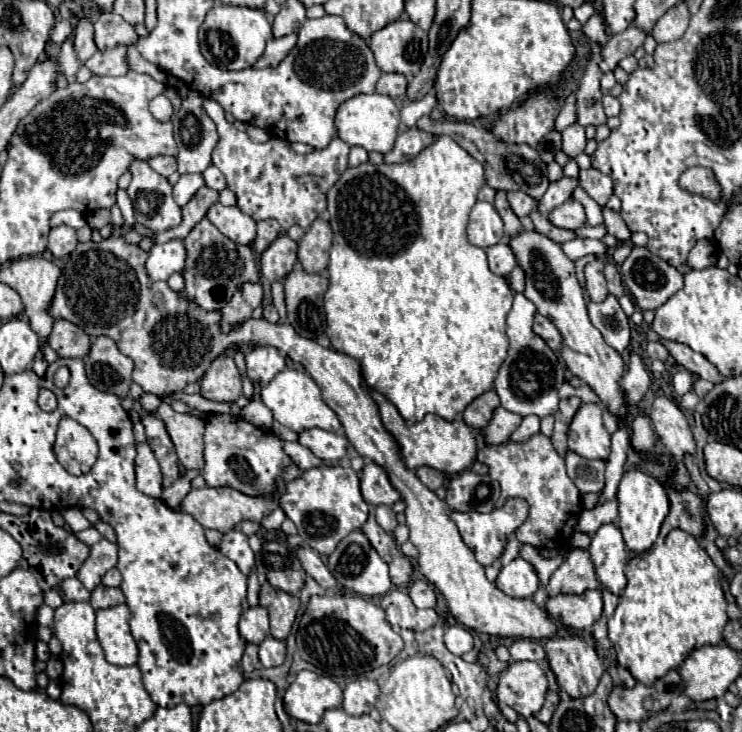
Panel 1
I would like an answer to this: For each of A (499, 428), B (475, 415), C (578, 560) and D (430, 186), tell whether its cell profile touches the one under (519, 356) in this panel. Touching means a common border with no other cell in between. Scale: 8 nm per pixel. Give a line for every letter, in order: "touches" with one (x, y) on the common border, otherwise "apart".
A: touches (512, 411)
B: touches (497, 395)
C: apart
D: touches (508, 340)

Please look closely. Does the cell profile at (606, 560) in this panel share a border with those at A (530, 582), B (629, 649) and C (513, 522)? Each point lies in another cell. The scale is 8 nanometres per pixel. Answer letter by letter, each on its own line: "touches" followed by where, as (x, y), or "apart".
A: apart
B: touches (625, 576)
C: apart

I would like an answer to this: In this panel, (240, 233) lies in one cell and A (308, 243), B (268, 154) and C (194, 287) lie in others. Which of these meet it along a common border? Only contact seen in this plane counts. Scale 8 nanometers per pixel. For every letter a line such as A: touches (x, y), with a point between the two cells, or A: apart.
A: apart
B: touches (245, 214)
C: touches (225, 234)

